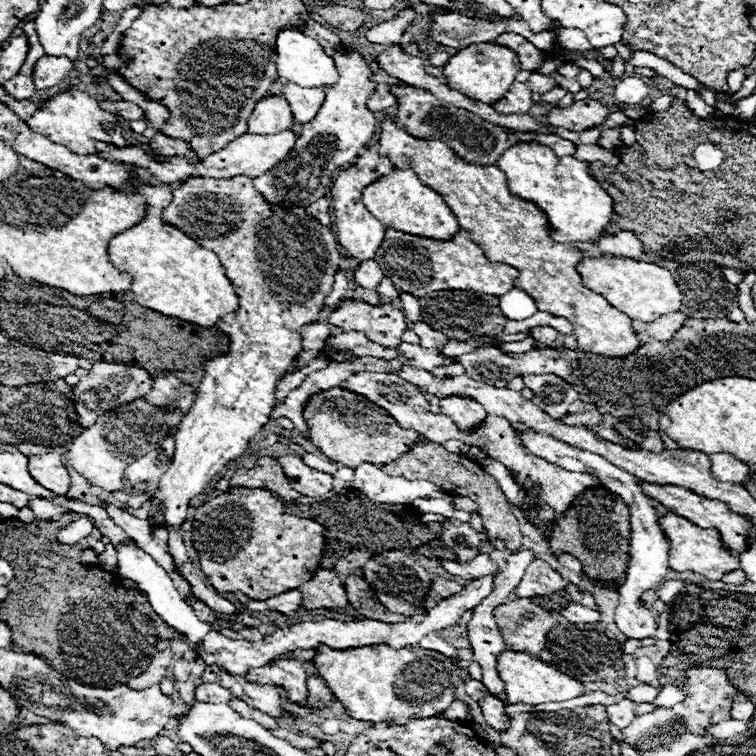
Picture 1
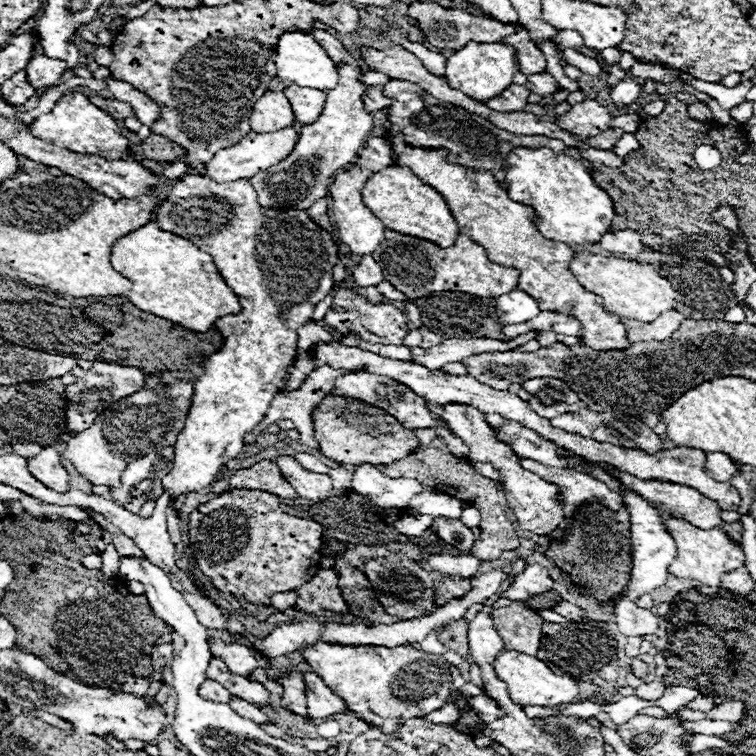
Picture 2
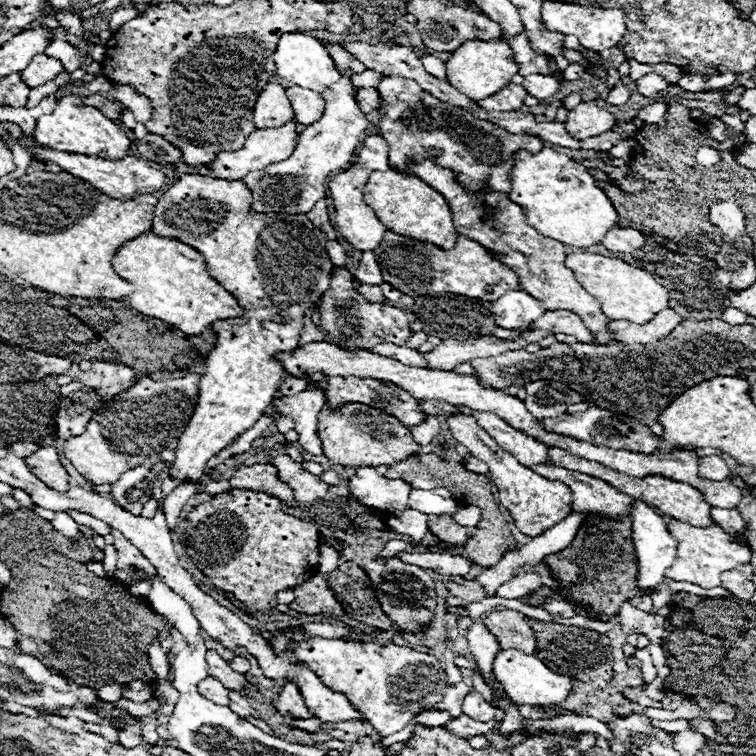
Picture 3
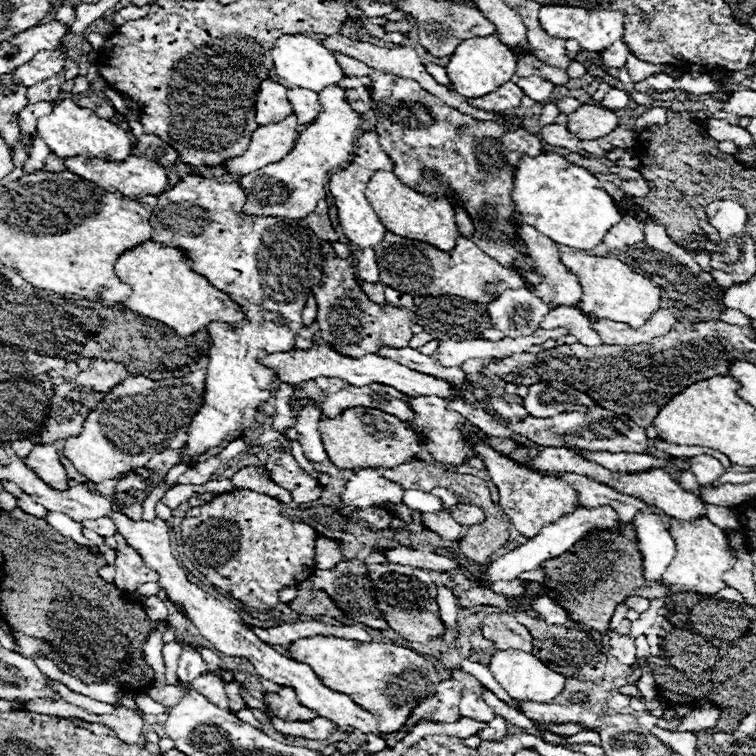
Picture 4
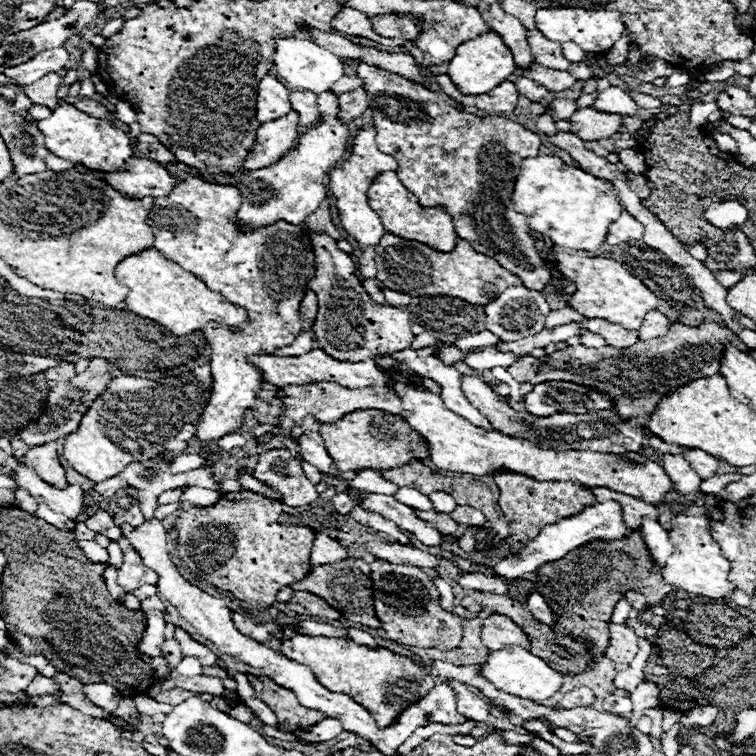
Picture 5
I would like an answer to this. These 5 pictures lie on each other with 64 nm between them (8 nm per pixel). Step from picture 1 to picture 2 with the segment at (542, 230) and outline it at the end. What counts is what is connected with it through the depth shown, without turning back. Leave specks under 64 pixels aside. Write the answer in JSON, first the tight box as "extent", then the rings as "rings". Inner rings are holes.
{"extent":[390,134,630,350],"rings":[[[402,134],[396,136],[390,142],[390,146],[392,146],[392,152],[398,156],[396,164],[410,168],[424,184],[430,184],[434,190],[438,190],[444,196],[458,224],[460,234],[466,234],[474,242],[482,244],[490,260],[494,260],[496,264],[516,268],[520,272],[518,288],[522,288],[524,292],[530,292],[530,296],[538,300],[542,310],[564,312],[580,320],[582,344],[598,350],[622,350],[630,346],[620,318],[614,314],[608,314],[604,310],[602,298],[582,288],[574,278],[574,274],[570,272],[568,264],[574,258],[572,248],[568,244],[552,242],[544,238],[538,232],[538,228],[534,228],[534,222],[532,222],[534,210],[510,200],[508,192],[498,186],[492,172],[488,170],[474,172],[456,164],[448,164],[446,150],[412,148],[404,142]]]}

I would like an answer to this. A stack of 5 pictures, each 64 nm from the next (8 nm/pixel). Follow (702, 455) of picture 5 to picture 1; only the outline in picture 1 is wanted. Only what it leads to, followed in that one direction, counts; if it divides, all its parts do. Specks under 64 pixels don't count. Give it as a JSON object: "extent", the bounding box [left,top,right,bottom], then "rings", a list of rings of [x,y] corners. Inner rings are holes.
{"extent":[710,452,748,484],"rings":[[[728,452],[710,456],[710,472],[718,482],[744,482],[748,484],[748,466],[730,456]]]}

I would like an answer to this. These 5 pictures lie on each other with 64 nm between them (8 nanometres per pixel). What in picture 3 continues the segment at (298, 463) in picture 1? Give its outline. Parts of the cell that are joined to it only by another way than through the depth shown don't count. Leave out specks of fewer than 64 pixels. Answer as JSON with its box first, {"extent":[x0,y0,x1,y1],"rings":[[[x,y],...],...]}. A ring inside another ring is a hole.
{"extent":[270,454,328,502],"rings":[[[280,454],[270,460],[278,468],[278,478],[286,482],[294,490],[294,498],[298,502],[312,502],[322,498],[328,492],[328,484],[320,480],[320,476],[310,474],[302,468],[302,464],[294,462],[290,456]]]}

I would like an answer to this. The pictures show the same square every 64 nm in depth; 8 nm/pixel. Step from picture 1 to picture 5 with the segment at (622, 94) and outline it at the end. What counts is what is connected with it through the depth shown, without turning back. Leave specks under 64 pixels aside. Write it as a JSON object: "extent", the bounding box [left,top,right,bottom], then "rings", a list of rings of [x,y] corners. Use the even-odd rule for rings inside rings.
{"extent":[592,86,638,116],"rings":[[[610,86],[604,92],[598,94],[598,98],[592,102],[592,108],[598,112],[608,112],[608,114],[624,114],[624,116],[634,116],[638,112],[638,104],[630,98],[628,92],[624,92],[618,86]]]}

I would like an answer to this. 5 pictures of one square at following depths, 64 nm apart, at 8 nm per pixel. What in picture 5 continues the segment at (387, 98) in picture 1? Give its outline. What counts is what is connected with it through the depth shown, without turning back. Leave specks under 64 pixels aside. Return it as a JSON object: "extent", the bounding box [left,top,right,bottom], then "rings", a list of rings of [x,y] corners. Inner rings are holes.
{"extent":[338,88,368,124],"rings":[[[356,88],[352,92],[346,92],[338,98],[338,106],[340,106],[340,112],[338,112],[338,118],[342,124],[348,124],[350,120],[358,118],[364,114],[364,110],[368,108],[368,96],[366,96],[366,90],[364,88]]]}

